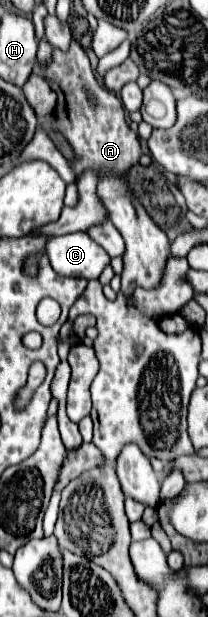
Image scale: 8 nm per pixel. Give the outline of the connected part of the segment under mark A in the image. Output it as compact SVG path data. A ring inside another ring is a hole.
M72 38L70 48L66 52L54 48L52 58L46 66L36 62L34 74L42 76L56 94L60 90L58 102L54 108L54 120L46 118L40 126L44 130L60 132L68 140L76 156L76 160L72 162L74 176L80 176L86 170L92 170L98 174L98 198L108 210L108 218L114 222L114 226L124 238L126 250L122 254L122 260L124 260L122 292L130 296L134 286L142 286L142 288L158 286L162 276L162 266L166 264L166 258L170 254L170 242L164 230L148 216L148 212L138 202L138 198L134 196L134 192L126 182L126 172L140 160L142 148L140 148L138 134L132 132L126 124L126 110L120 98L110 90L106 90L96 80L90 68L90 60L86 52L80 48L76 38ZM84 88L92 94L92 98L96 100L96 106L90 104Z

